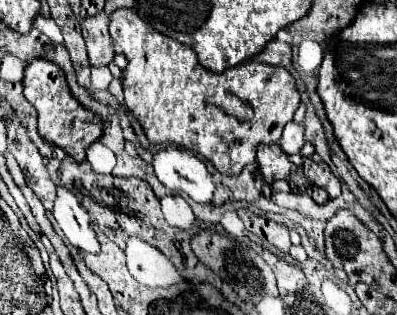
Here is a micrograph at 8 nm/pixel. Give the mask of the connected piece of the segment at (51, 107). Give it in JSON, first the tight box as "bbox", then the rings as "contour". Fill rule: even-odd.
{"bbox":[24,59,102,161],"contour":[[[34,59],[32,63],[26,65],[24,97],[36,107],[40,137],[52,145],[62,147],[76,161],[84,161],[86,149],[102,135],[102,119],[90,109],[82,107],[78,99],[70,93],[64,71],[52,61]]]}

